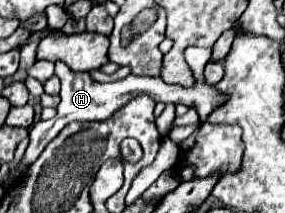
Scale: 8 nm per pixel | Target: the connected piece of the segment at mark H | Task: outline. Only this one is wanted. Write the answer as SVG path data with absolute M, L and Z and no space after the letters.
M187 48L187 50L193 50L197 52L197 68L193 68L193 74L195 74L195 88L183 88L179 84L165 84L161 78L157 76L127 76L123 80L117 80L117 82L95 82L91 78L89 72L75 72L71 70L65 62L57 60L55 62L55 76L61 80L61 92L59 92L59 104L57 104L57 114L55 118L51 120L43 120L43 122L35 122L33 128L29 130L29 146L25 150L25 156L23 160L19 162L19 166L29 166L33 164L33 160L39 158L39 154L43 152L43 148L69 124L69 122L93 122L93 120L105 120L109 116L113 116L113 112L117 112L117 108L121 108L121 104L127 104L133 96L139 96L139 94L147 94L147 96L153 96L155 102L173 102L173 104L185 104L185 106L195 106L199 116L201 116L201 122L209 116L209 112L221 104L225 100L225 96L221 92L217 92L213 86L205 84L203 82L203 68L205 64L209 62L209 56L211 56L211 50L209 48Z

